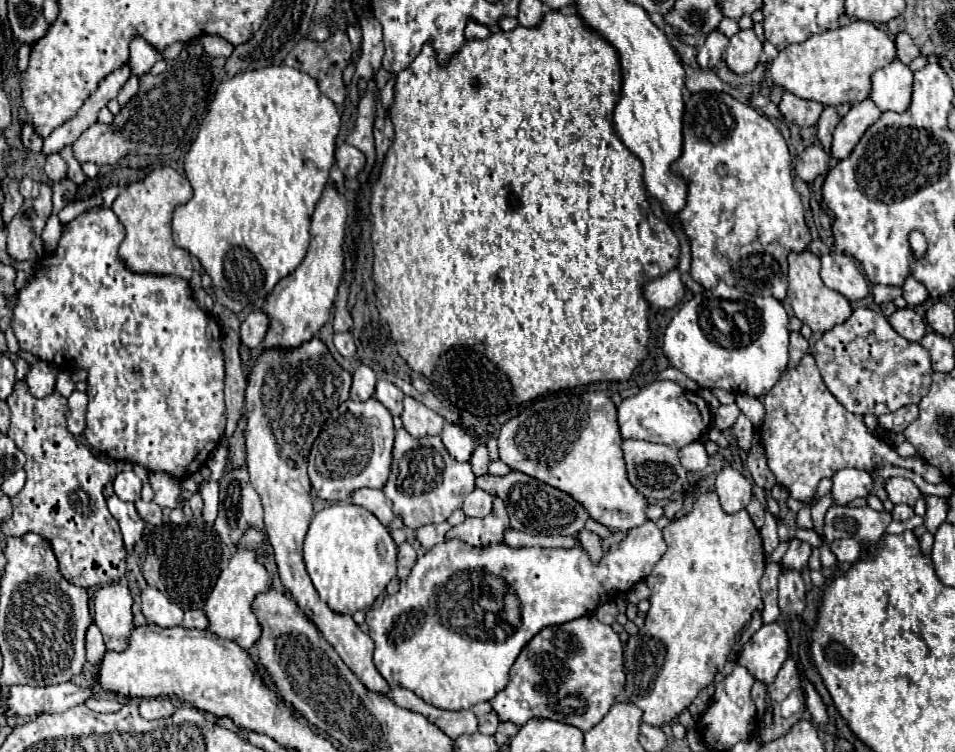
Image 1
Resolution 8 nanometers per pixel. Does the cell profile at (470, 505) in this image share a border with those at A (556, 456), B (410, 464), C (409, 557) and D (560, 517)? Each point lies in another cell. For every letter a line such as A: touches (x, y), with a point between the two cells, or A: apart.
A: apart
B: touches (465, 496)
C: apart
D: touches (484, 490)

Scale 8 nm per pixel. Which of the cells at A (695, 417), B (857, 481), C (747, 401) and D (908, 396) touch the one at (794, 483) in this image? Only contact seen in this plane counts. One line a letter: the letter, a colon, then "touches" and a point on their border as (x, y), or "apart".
A: apart
B: touches (853, 468)
C: touches (764, 415)
D: touches (830, 391)

